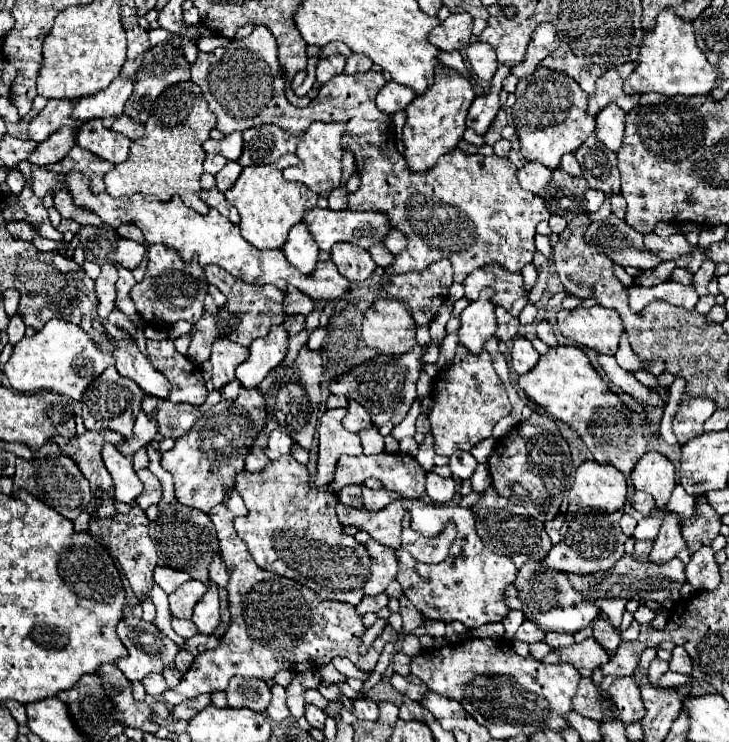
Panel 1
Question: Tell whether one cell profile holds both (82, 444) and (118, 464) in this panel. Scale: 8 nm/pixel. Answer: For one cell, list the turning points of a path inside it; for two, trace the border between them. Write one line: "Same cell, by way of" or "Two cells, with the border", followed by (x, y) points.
Two cells, with the border (114, 498), (115, 486), (111, 474), (107, 471), (105, 462), (102, 458), (101, 451), (103, 450), (103, 445), (106, 444), (111, 444), (117, 447)

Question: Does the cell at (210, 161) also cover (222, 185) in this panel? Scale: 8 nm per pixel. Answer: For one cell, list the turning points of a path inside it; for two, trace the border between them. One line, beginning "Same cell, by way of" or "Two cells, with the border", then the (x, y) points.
Two cells, with the border (215, 176), (217, 175), (217, 173), (219, 173), (219, 171), (221, 171), (221, 169), (223, 169), (223, 167), (227, 164), (228, 160)

